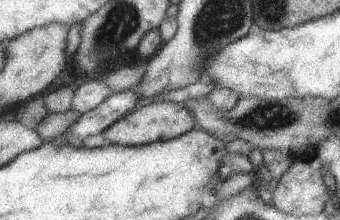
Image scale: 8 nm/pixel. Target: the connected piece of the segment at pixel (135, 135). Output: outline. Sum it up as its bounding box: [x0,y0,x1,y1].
[104,102,198,146]

